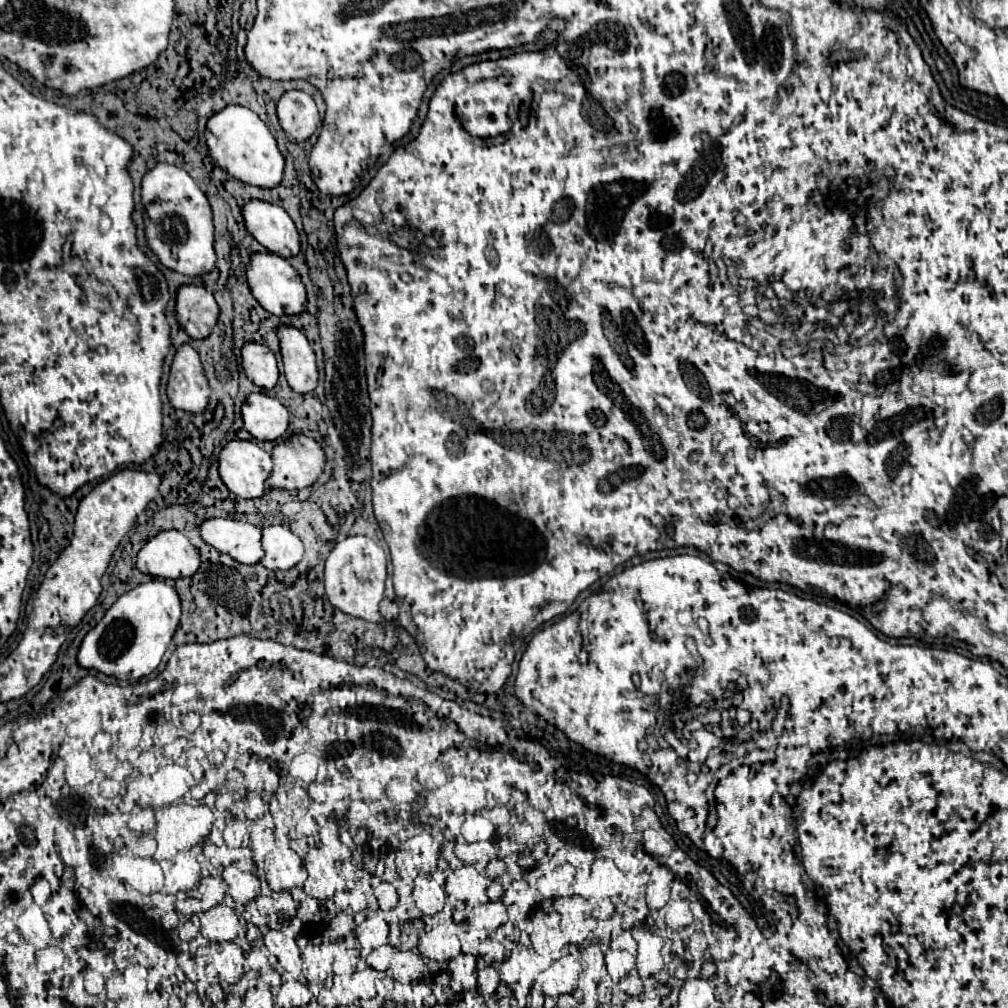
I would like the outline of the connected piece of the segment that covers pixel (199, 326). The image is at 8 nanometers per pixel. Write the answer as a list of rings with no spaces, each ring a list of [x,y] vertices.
[[[180,285],[176,291],[176,319],[192,339],[210,335],[218,319],[218,305],[210,291],[202,285]]]

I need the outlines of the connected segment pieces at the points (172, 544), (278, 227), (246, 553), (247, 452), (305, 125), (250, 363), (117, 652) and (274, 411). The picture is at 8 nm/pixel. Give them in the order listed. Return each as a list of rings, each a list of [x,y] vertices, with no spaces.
[[[160,531],[138,551],[136,567],[162,579],[192,577],[200,567],[200,553],[180,531]]]
[[[250,199],[242,207],[248,233],[268,251],[280,257],[292,257],[300,251],[300,237],[290,215],[274,203]]]
[[[206,519],[200,525],[200,537],[220,553],[230,555],[238,563],[254,565],[262,559],[262,531],[256,525],[234,519]]]
[[[232,439],[218,453],[218,473],[220,473],[220,479],[238,497],[244,497],[244,499],[262,497],[268,491],[266,485],[264,485],[264,479],[270,475],[270,471],[272,471],[272,457],[262,447],[258,447],[254,441]]]
[[[299,90],[286,91],[276,103],[276,113],[288,139],[296,143],[304,143],[320,123],[314,99]]]
[[[246,341],[242,345],[242,369],[244,375],[264,391],[272,389],[278,383],[276,357],[262,343]]]
[[[152,579],[136,585],[106,611],[94,629],[86,633],[78,649],[78,665],[130,683],[150,675],[160,665],[170,645],[180,613],[178,593],[166,581]]]
[[[250,393],[242,405],[246,431],[258,441],[274,441],[288,429],[288,409],[266,393]]]

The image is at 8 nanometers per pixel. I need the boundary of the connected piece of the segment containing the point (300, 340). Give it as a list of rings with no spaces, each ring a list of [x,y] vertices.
[[[292,325],[276,327],[276,335],[280,339],[280,353],[288,385],[298,393],[312,391],[318,383],[318,367],[308,339]]]

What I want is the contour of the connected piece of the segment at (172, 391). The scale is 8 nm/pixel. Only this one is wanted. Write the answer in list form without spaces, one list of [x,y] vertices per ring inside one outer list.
[[[180,345],[170,365],[166,395],[174,409],[202,413],[210,399],[210,387],[202,371],[198,353],[188,345]]]

